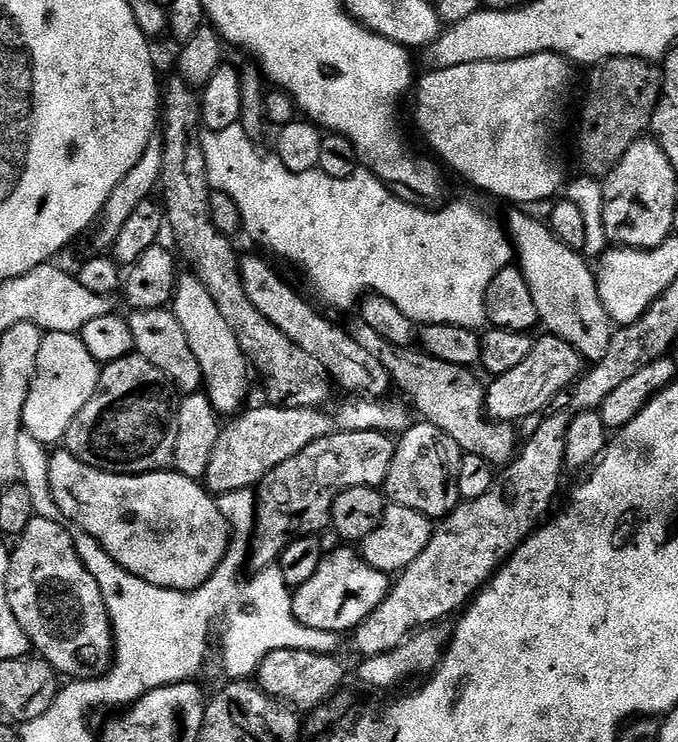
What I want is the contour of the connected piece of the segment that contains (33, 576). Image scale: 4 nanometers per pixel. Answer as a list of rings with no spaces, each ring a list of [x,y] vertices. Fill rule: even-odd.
[[[36,516],[15,541],[11,553],[10,610],[14,610],[14,618],[26,630],[31,647],[61,677],[92,680],[103,676],[114,663],[112,622],[102,590],[98,590],[94,574],[86,570],[72,541],[72,532],[59,519]]]

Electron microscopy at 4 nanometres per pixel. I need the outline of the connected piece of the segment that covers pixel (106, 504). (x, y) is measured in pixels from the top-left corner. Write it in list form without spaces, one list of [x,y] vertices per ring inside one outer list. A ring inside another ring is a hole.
[[[66,450],[56,451],[48,457],[48,473],[50,490],[60,516],[69,525],[76,524],[72,526],[93,536],[118,566],[154,586],[179,592],[193,592],[212,577],[214,570],[218,570],[222,558],[228,553],[230,525],[207,488],[175,470],[147,472],[144,476],[119,476],[117,472],[103,472],[94,466],[86,466],[86,462]]]

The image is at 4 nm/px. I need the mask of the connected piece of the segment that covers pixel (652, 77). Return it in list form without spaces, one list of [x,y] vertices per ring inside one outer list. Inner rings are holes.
[[[609,56],[606,60],[601,60],[598,64],[593,64],[587,69],[588,72],[588,89],[584,92],[584,105],[580,108],[580,133],[576,136],[576,148],[580,151],[580,164],[584,167],[583,171],[593,178],[607,177],[609,172],[614,170],[614,166],[618,166],[618,162],[626,154],[626,150],[630,150],[630,146],[634,146],[636,140],[641,139],[649,131],[652,115],[660,101],[660,93],[662,91],[662,72],[659,67],[651,60],[644,60],[641,56]]]

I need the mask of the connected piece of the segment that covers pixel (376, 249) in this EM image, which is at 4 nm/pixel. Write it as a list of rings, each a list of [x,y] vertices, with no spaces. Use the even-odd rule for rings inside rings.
[[[239,124],[226,126],[226,130],[218,130],[217,132],[205,131],[202,139],[206,154],[206,166],[208,167],[209,185],[217,192],[230,194],[230,198],[234,198],[234,202],[238,202],[238,210],[242,210],[243,231],[249,232],[262,247],[269,248],[274,255],[281,256],[282,259],[289,260],[290,263],[304,268],[305,278],[312,283],[313,290],[330,307],[355,309],[361,297],[365,294],[375,294],[394,302],[394,306],[398,306],[398,310],[402,310],[402,314],[406,314],[408,319],[417,325],[453,324],[454,326],[479,329],[480,323],[483,325],[487,321],[486,290],[490,286],[490,282],[494,282],[494,274],[498,274],[498,270],[507,268],[513,263],[514,249],[507,231],[501,225],[499,228],[482,209],[475,208],[474,205],[467,204],[464,200],[458,201],[457,204],[445,203],[443,206],[436,206],[431,210],[419,204],[411,204],[398,198],[379,178],[367,170],[357,170],[354,175],[345,180],[335,180],[319,170],[306,174],[294,174],[290,170],[286,170],[286,166],[282,166],[282,162],[275,154],[268,153],[267,156],[266,153],[259,152],[256,149],[259,148],[257,141],[251,140],[246,133],[240,131]]]

